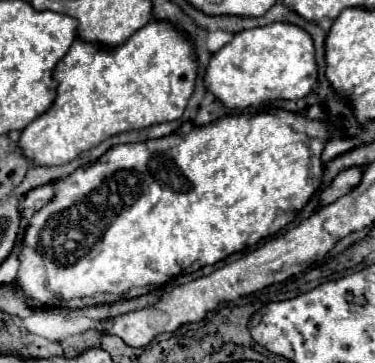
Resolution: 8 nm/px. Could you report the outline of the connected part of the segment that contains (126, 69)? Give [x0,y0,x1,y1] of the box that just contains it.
[17,21,197,167]

